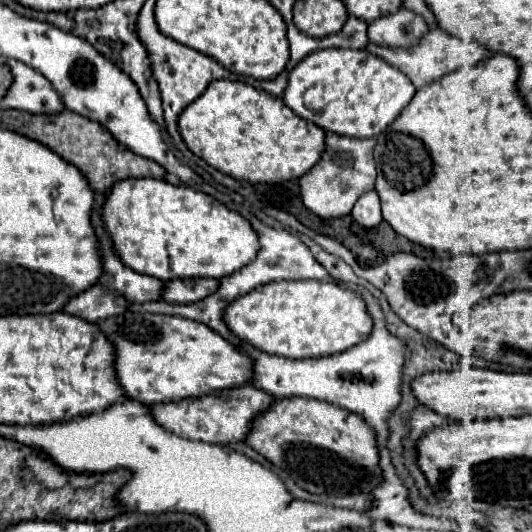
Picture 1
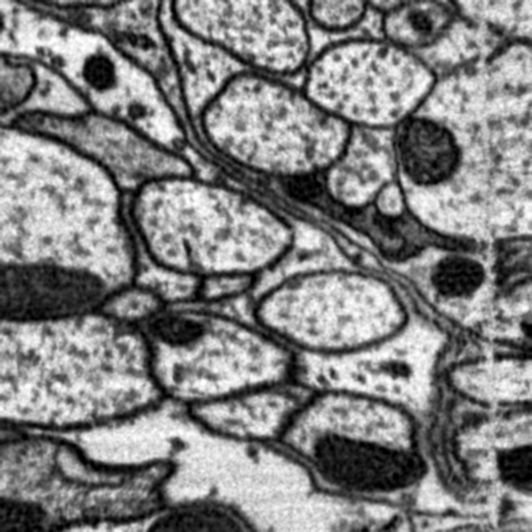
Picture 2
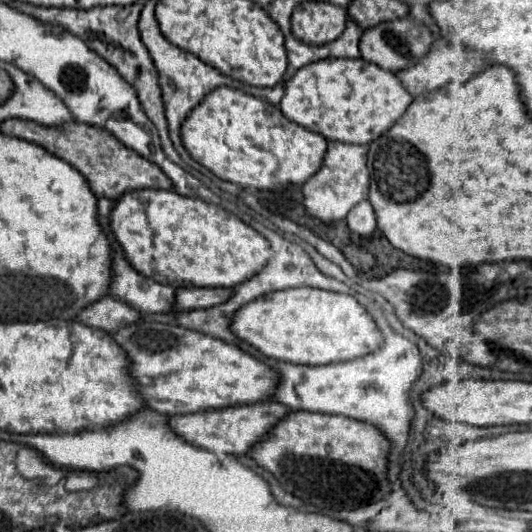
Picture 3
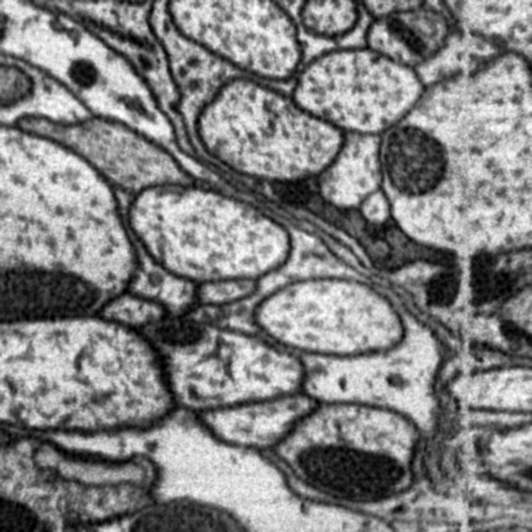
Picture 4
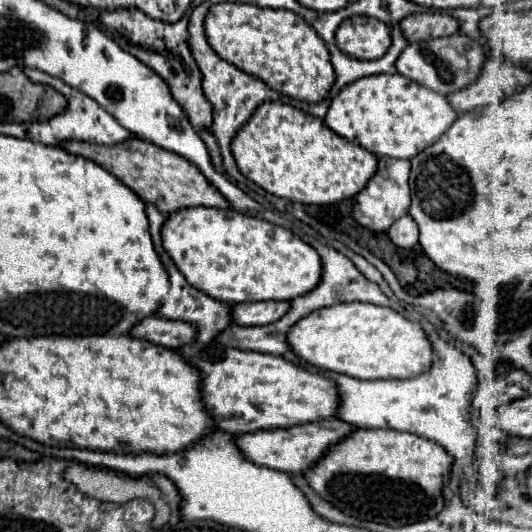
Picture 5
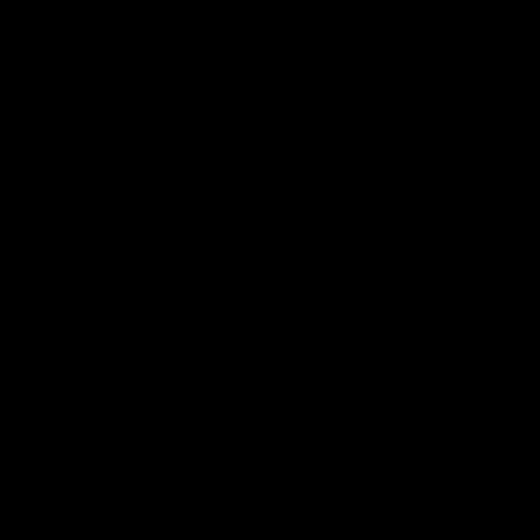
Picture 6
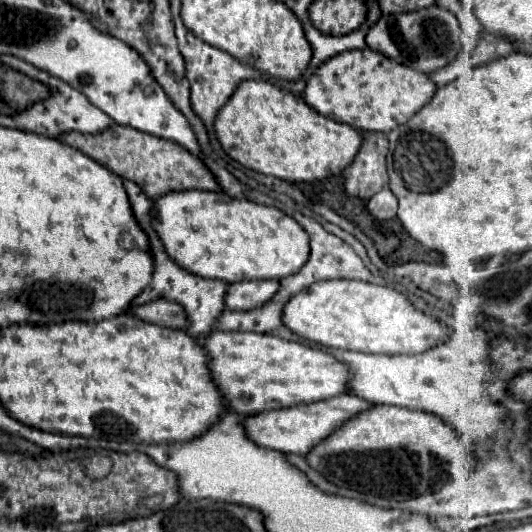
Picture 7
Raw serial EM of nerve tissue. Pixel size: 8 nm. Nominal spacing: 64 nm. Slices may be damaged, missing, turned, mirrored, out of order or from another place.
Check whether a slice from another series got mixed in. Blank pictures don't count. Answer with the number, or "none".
none

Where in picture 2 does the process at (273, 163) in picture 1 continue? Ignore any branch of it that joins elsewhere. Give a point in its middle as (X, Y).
(267, 126)

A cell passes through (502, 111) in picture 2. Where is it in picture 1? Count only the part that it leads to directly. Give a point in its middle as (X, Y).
(466, 168)

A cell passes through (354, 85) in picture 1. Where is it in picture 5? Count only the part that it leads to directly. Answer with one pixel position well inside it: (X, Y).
(387, 115)

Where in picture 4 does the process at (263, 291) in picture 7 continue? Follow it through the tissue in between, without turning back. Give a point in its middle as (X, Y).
(214, 293)

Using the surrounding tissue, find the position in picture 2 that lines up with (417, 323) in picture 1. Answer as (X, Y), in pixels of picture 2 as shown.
(441, 313)

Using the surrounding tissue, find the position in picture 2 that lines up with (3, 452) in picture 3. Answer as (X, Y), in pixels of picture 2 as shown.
(44, 448)

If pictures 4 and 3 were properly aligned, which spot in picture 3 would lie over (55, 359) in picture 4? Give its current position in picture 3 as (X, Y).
(42, 364)

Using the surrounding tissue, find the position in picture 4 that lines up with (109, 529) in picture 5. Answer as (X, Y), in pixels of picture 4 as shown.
(91, 511)

